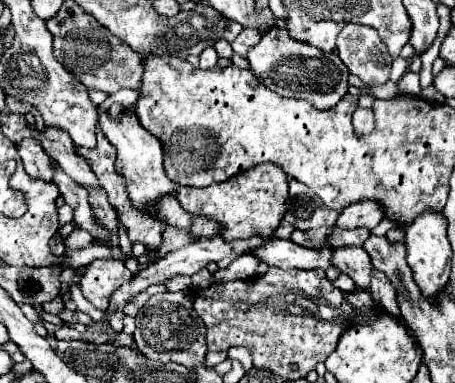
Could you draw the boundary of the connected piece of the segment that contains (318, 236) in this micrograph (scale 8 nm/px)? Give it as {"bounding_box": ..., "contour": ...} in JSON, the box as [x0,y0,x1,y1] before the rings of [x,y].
{"bounding_box":[290,228,330,248],"contour":[[[318,228],[318,230],[306,230],[306,232],[298,232],[294,230],[290,234],[290,240],[294,244],[300,244],[304,248],[322,248],[326,244],[326,236],[330,234],[330,228]]]}

